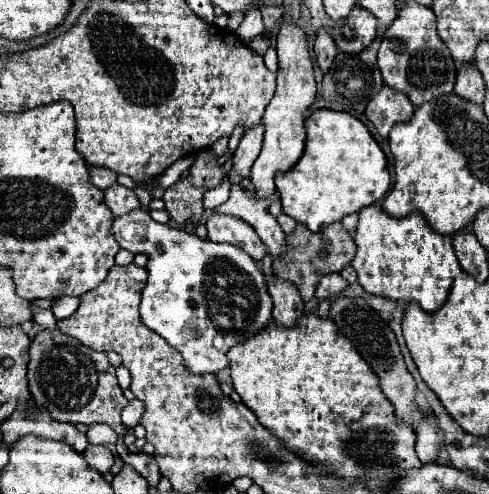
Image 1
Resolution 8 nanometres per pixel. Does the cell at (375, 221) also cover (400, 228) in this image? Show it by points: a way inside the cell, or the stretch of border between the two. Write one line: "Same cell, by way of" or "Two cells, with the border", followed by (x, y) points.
Same cell, by way of (388, 227)

